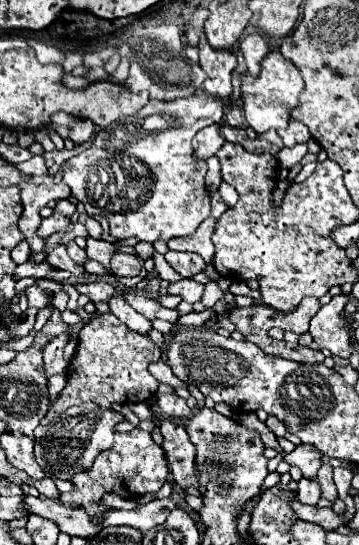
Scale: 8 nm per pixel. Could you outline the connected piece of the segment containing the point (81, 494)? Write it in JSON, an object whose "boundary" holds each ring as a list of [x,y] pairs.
{"boundary":[[[133,428],[131,432],[115,432],[113,448],[97,456],[91,472],[79,472],[79,476],[75,476],[75,482],[73,482],[75,490],[65,492],[63,502],[79,504],[89,512],[93,520],[101,520],[101,512],[105,512],[107,508],[99,506],[97,502],[107,490],[117,492],[121,498],[135,498],[145,492],[157,492],[163,486],[167,474],[169,474],[169,468],[167,468],[165,452],[159,444],[153,442],[149,432],[141,428]]]}

